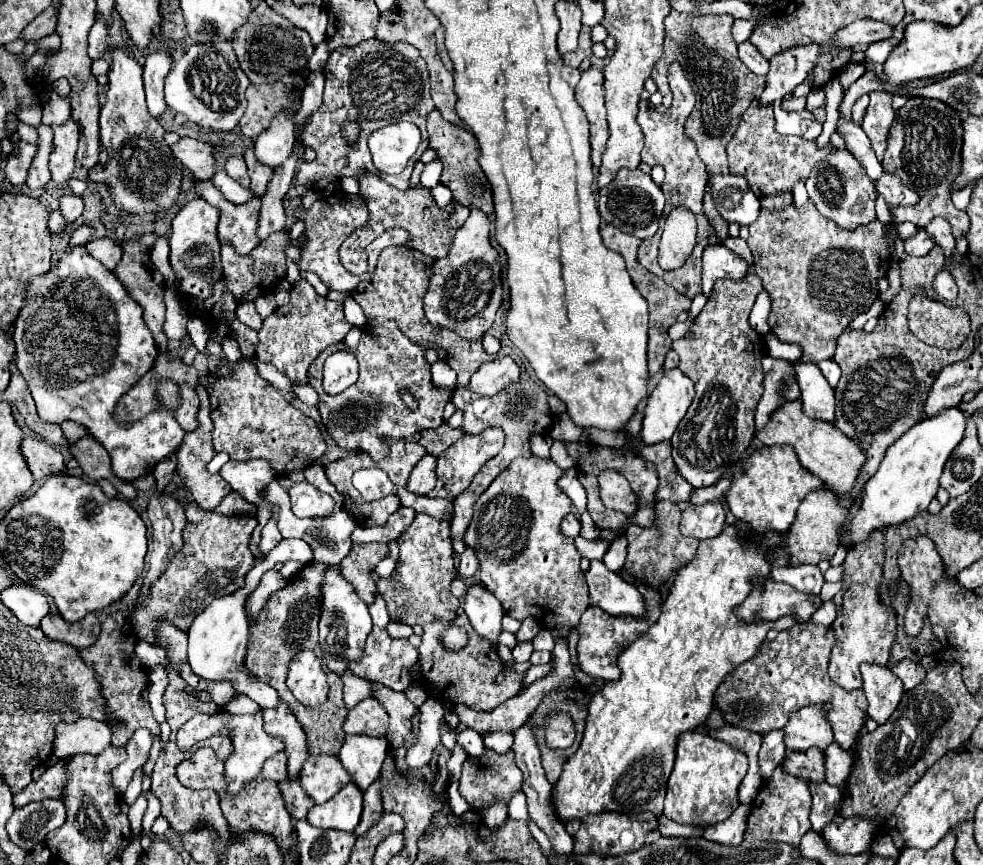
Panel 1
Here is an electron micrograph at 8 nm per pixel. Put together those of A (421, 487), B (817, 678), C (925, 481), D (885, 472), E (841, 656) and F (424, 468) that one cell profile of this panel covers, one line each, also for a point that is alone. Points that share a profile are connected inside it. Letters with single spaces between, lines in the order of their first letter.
A F
B
C D
E

